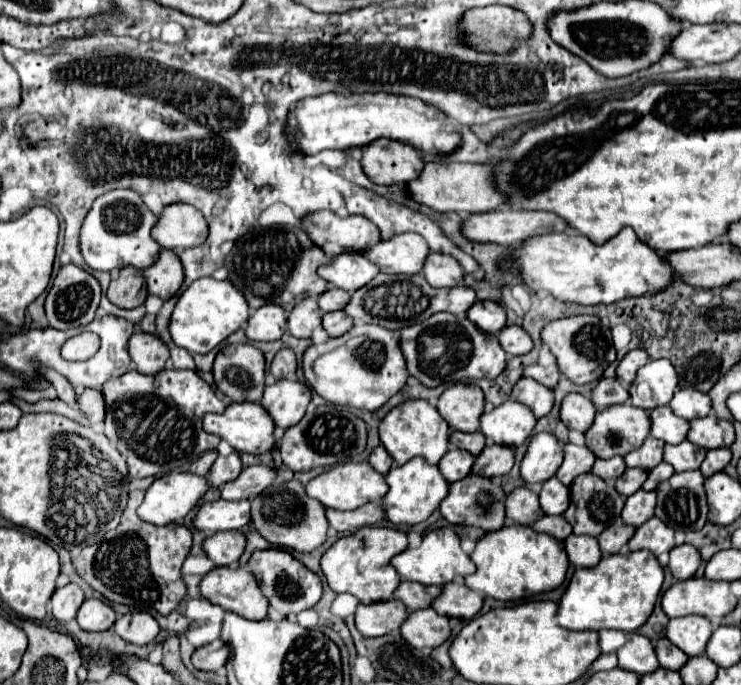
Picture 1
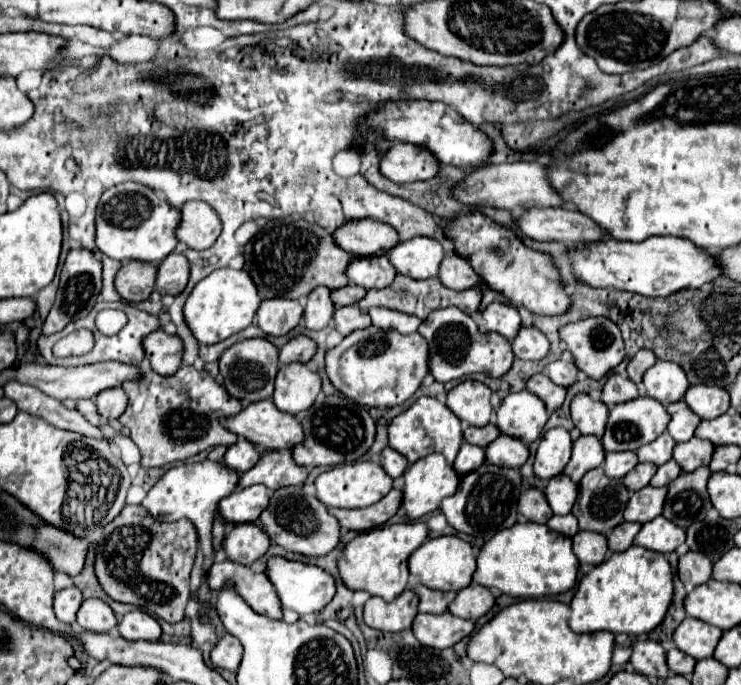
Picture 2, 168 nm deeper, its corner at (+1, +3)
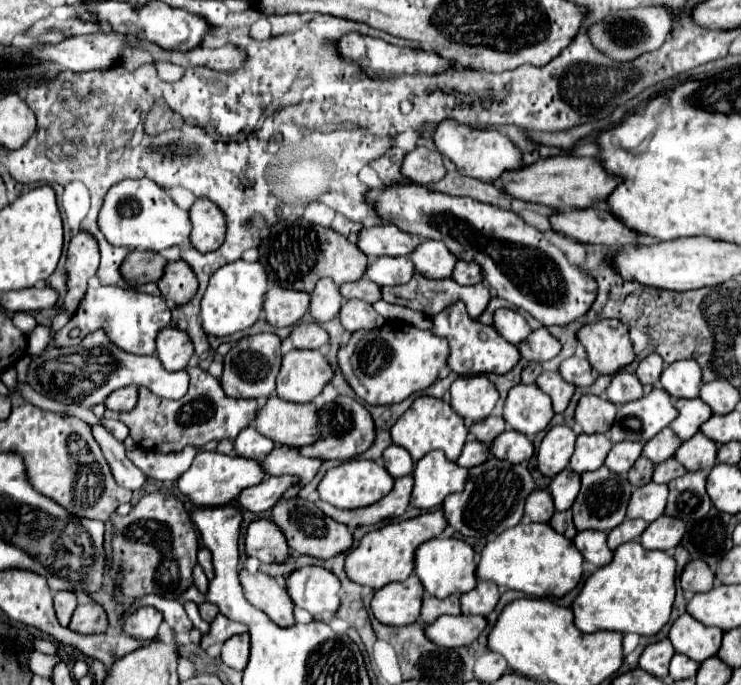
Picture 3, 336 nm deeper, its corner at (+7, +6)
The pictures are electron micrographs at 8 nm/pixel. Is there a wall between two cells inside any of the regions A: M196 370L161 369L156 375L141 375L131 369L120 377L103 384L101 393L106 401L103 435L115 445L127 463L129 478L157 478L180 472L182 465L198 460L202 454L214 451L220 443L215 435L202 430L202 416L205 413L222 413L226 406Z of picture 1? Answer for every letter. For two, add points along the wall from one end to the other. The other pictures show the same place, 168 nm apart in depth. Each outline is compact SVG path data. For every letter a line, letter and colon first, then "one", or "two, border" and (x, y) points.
A: one

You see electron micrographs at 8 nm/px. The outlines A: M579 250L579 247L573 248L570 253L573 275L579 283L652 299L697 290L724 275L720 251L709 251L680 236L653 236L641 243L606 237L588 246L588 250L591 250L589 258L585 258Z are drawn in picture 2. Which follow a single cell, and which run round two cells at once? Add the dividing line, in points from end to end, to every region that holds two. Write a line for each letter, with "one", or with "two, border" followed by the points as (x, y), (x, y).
A: one

